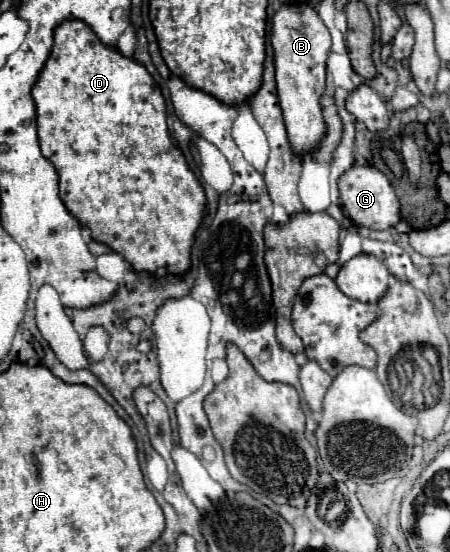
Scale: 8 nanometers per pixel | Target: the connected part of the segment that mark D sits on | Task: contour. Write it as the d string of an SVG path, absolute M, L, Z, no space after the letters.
M66 20L54 32L52 54L50 54L44 70L40 72L34 88L32 88L32 98L36 102L36 122L38 122L38 138L40 138L42 154L54 164L54 168L60 176L60 198L62 198L66 210L78 220L78 224L90 230L90 238L110 246L132 268L136 268L136 272L156 274L160 268L164 268L166 274L172 274L172 276L180 276L180 272L188 272L188 268L192 266L190 264L190 252L192 252L194 234L200 228L202 216L206 212L206 194L204 194L204 188L200 186L198 178L194 176L194 172L186 164L182 150L172 144L168 124L166 124L166 104L164 104L164 98L162 98L158 84L148 74L148 70L140 62L136 62L134 58L126 58L120 52L116 52L116 48L102 44L98 40L98 36L92 32L92 28L88 24L84 24L82 20Z

